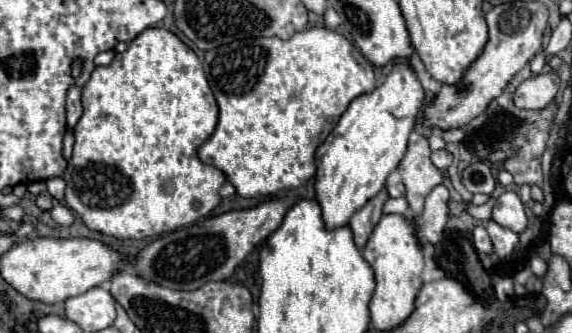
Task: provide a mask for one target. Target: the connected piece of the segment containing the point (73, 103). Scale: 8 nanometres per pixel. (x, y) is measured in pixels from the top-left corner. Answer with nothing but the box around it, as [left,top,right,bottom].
[66,87,82,131]

